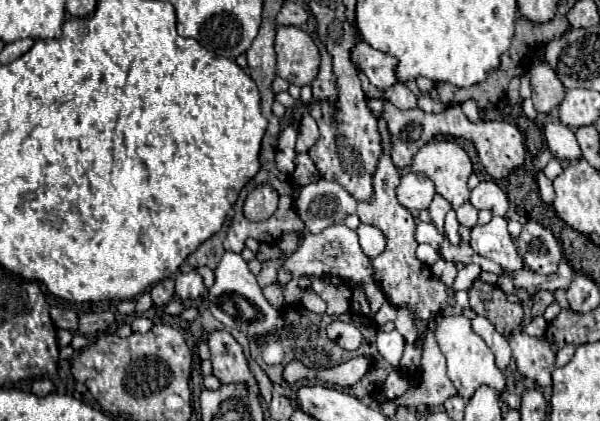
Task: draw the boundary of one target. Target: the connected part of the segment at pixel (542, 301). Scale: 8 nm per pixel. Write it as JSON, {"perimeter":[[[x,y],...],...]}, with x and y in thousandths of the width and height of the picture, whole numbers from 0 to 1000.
{"perimeter":[[[895,691],[892,705],[888,705],[888,743],[885,743],[885,748],[888,748],[888,753],[905,748],[908,734],[912,734],[918,720],[925,720],[925,705],[922,705],[918,691]]]}

